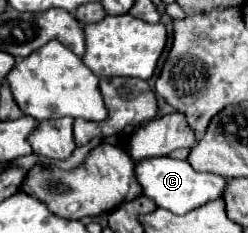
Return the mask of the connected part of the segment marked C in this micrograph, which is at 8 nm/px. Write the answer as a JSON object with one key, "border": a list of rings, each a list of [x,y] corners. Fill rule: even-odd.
{"border":[[[151,157],[151,159],[141,159],[133,167],[137,183],[141,185],[141,191],[145,197],[153,199],[157,207],[167,209],[175,215],[185,215],[191,209],[211,201],[219,199],[225,189],[225,179],[213,173],[199,173],[195,171],[187,161],[179,161],[173,157]]]}

